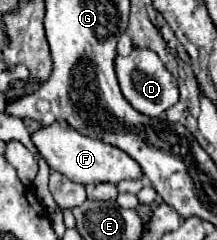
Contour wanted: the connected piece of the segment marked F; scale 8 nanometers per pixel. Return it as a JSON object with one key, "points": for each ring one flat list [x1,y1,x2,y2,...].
{"points":[[54,121,50,127,42,127,32,135,34,145,38,147,38,153,48,161,52,171,58,171,66,175,70,181,88,185,88,183,114,183,118,185,124,179,142,179,140,165,126,155,124,151,106,145,100,139,90,139,76,129,72,129,64,121]]}

